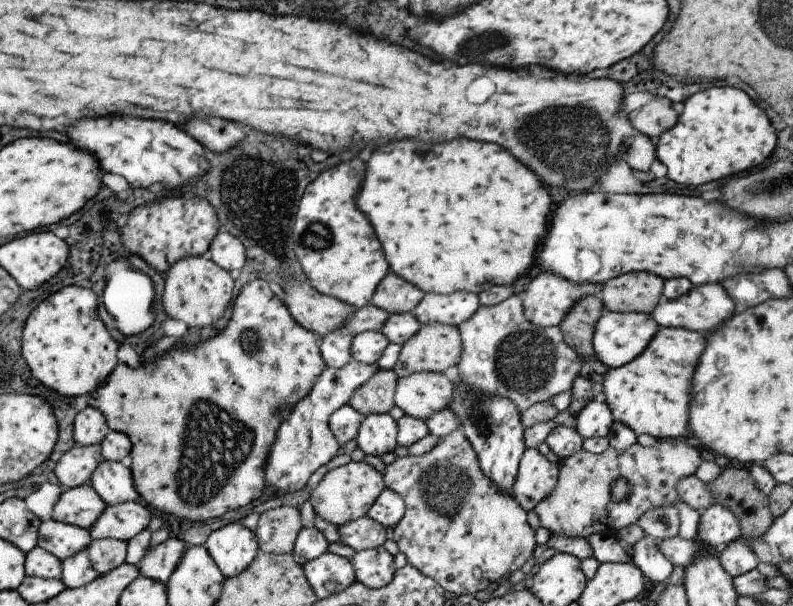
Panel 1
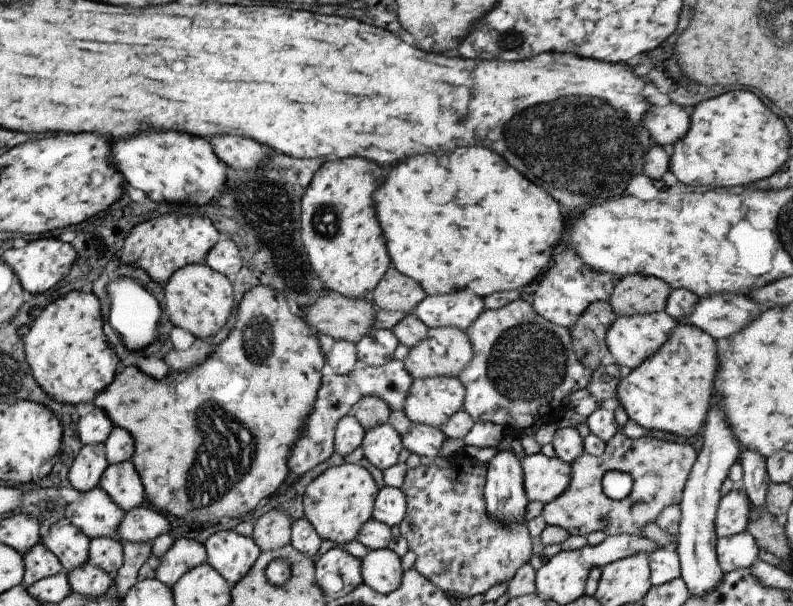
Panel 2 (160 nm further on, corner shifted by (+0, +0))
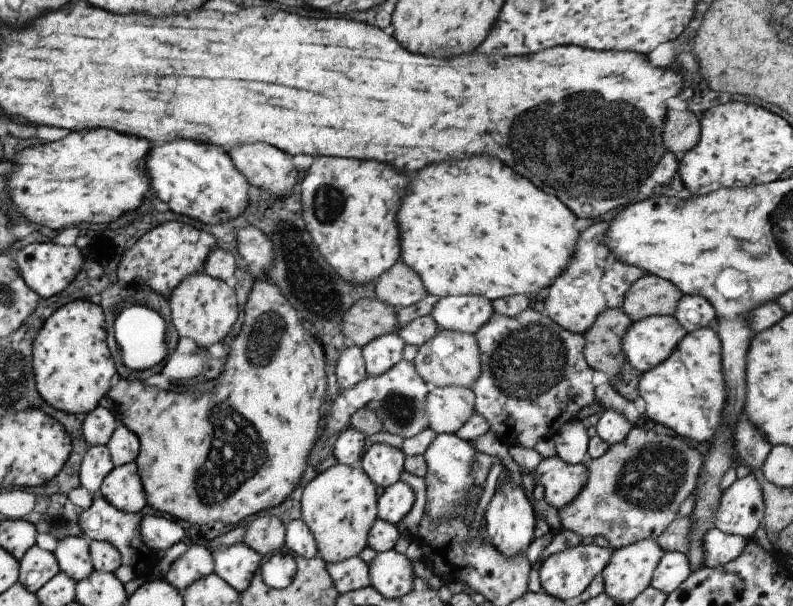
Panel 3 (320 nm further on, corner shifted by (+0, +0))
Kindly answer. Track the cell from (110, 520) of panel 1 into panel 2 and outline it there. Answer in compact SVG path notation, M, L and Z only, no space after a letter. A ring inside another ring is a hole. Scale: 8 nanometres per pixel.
M144 504L124 512L116 534L121 542L153 543L159 534L167 534L169 517L149 510Z

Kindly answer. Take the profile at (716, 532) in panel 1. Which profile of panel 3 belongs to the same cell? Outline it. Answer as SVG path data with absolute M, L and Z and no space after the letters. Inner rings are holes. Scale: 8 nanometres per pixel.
M750 472L744 477L736 478L722 490L712 526L744 539L753 537L753 532L762 524L764 515L761 485L754 475L755 472Z

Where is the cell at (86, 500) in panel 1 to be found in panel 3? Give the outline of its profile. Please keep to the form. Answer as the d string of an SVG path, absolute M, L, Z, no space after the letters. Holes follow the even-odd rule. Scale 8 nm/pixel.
M103 497L95 498L92 500L92 505L87 508L87 510L82 511L79 515L78 523L81 527L82 534L88 536L93 541L105 541L112 544L119 552L121 557L121 564L114 570L114 575L125 584L129 580L137 580L137 578L142 578L142 580L149 581L152 579L151 572L153 572L154 565L157 564L157 550L152 550L146 547L141 541L139 534L139 523L144 514L140 512L136 513L124 513L117 510L114 506L111 506Z

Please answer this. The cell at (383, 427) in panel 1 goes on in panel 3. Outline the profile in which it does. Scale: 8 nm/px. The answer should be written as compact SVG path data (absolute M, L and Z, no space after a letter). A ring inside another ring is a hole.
M374 443L362 454L360 467L376 487L385 488L399 481L404 457L398 449Z

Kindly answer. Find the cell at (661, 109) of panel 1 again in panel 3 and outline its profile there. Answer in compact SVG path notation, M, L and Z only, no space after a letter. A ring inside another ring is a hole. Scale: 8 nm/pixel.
M669 110L663 124L663 144L670 153L680 155L697 144L700 122L691 110Z

